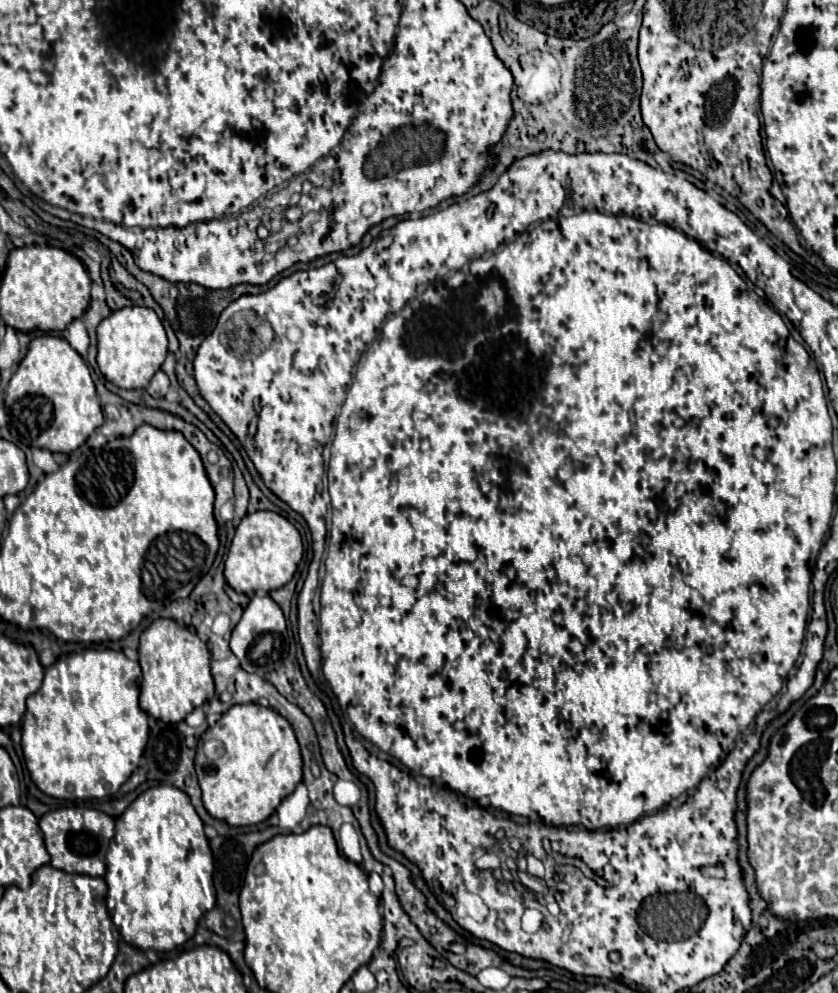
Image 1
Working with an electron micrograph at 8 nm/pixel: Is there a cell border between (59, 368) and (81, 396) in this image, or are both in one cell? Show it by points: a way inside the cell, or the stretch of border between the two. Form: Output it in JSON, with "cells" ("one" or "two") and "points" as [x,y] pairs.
{"cells":"one","points":[[72,387]]}

